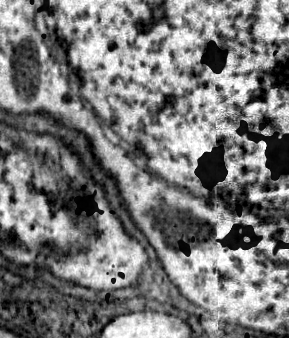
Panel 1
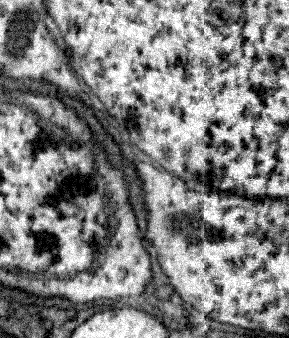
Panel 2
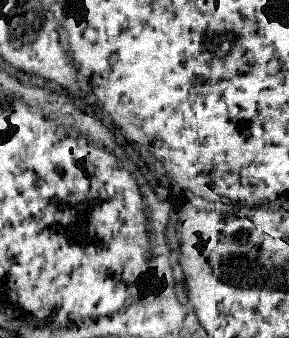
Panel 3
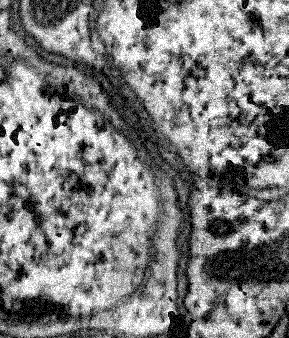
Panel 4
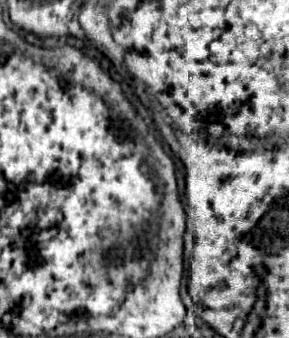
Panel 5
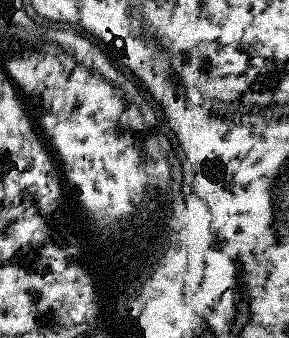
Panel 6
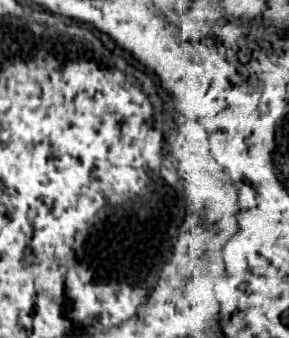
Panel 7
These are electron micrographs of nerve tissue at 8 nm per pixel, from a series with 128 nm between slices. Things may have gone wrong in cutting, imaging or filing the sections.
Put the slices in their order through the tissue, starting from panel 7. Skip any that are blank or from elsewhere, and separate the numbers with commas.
7, 6, 5, 4, 3, 2, 1

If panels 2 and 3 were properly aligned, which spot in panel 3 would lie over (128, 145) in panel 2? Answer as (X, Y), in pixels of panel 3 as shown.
(141, 173)

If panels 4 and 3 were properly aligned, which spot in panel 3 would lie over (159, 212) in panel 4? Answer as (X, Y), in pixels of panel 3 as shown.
(173, 225)

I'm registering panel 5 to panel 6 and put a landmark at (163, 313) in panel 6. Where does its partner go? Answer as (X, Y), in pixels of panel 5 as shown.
(168, 309)

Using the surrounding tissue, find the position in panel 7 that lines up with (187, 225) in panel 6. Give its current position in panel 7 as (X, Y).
(189, 212)

